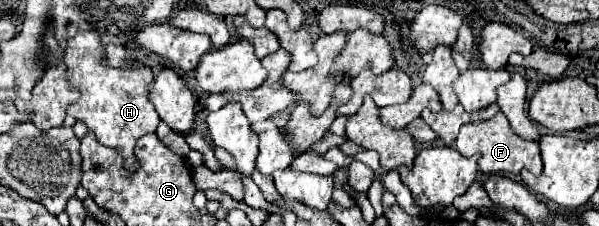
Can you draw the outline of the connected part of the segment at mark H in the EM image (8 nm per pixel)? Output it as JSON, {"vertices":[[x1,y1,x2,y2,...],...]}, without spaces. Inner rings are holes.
{"vertices":[[82,31,68,41,64,57,68,73,66,79,72,89,80,91,80,99,68,107,68,115,86,123,88,131,96,135,100,145,122,153,126,171,134,173,134,169,140,165,134,153,136,141,148,133,156,133,160,123,160,117,148,99,154,77,152,71,144,65,134,69,114,69,102,65,102,49,104,47,96,31]]}

